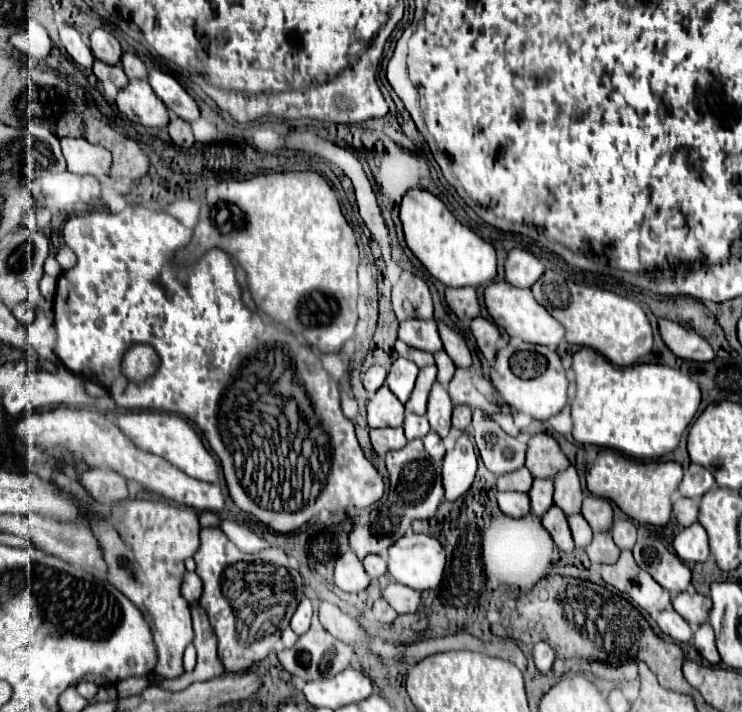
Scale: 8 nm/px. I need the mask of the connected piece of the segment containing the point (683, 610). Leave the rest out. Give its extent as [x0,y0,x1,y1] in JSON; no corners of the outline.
[672,592,712,626]

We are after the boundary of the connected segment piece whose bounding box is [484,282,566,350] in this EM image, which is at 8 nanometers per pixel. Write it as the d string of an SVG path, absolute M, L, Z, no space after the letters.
M492 282L484 292L484 302L486 302L486 308L488 308L490 316L494 318L494 322L498 326L502 326L508 332L508 336L518 336L524 342L542 344L542 346L548 346L554 350L564 340L566 330L562 328L562 324L558 324L558 320L554 320L554 316L550 316L550 312L546 312L546 308L542 308L542 304L538 304L534 300L530 290L516 288L508 282Z

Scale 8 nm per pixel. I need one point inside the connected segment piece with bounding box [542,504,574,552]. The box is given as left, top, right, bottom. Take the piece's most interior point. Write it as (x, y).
(554, 521)

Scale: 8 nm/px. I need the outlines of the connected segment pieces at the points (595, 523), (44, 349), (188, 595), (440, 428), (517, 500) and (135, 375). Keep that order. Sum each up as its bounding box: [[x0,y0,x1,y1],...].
[[582,494,612,532],[28,314,58,362],[181,572,202,604],[428,384,452,438],[496,492,530,518],[122,344,160,382]]

